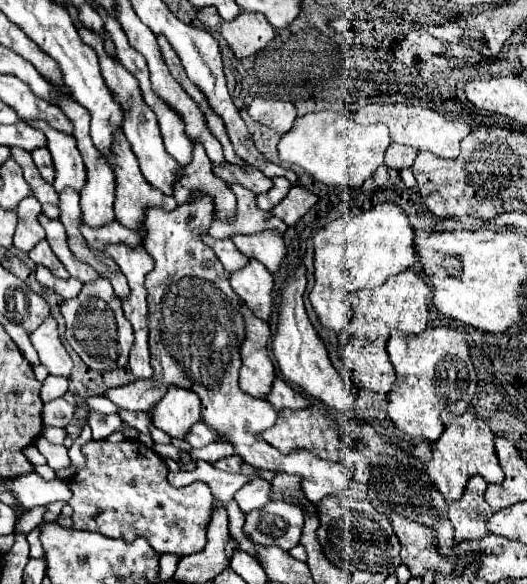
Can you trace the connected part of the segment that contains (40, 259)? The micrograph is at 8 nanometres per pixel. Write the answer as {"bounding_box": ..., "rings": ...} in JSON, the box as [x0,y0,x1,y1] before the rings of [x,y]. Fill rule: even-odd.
{"bounding_box":[28,241,70,279],"rings":[[[40,241],[40,243],[28,253],[28,257],[30,257],[36,265],[48,267],[56,277],[62,277],[62,279],[68,279],[68,277],[70,277],[70,273],[64,269],[64,265],[58,261],[58,257],[52,253],[48,241]]]}

